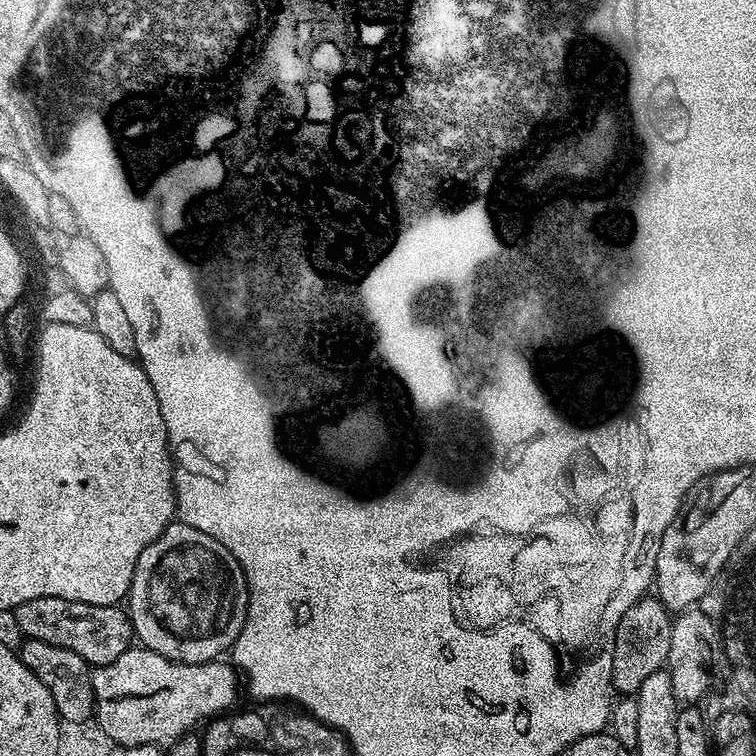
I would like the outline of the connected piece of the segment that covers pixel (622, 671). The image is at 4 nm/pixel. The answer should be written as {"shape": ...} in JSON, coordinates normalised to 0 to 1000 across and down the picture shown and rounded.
{"shape":[[[869,791],[839,796],[817,823],[810,877],[810,909],[820,918],[840,918],[860,892],[874,888],[884,876],[884,821]]]}

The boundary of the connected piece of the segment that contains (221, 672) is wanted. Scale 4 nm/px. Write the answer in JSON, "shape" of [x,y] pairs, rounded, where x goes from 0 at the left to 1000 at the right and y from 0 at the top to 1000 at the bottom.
{"shape":[[[189,854],[168,857],[157,870],[151,870],[151,876],[134,878],[120,890],[123,918],[127,921],[124,952],[153,985],[167,989],[184,984],[226,987],[239,974],[250,972],[263,952],[279,954],[307,937],[312,914],[320,910],[320,899],[313,885],[306,877],[296,876],[287,870],[270,878],[237,878]]]}

